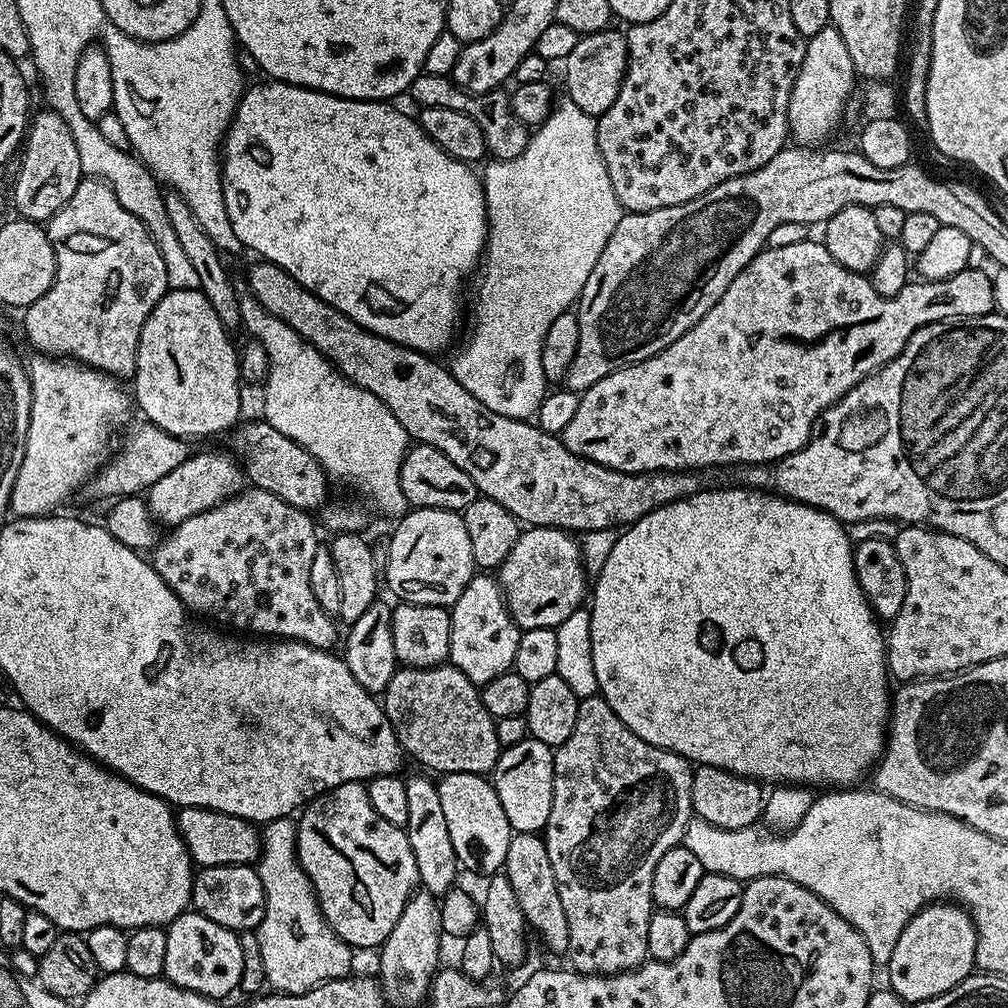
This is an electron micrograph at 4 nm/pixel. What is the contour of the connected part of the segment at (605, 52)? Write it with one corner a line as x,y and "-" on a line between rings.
607,28
579,37
574,49
562,64
569,103
594,118
599,118
614,104
628,67
627,37
614,29

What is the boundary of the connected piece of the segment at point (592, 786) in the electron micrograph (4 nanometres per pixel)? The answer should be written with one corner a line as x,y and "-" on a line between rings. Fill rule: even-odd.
597,694
581,699
578,718
574,722
574,730
570,733
570,738
566,738
566,742
562,742
554,752
554,802
550,806
550,818
542,833
546,854
550,854
550,866
554,866
554,878
558,882
558,898
562,898
562,910
566,910
566,926
570,926
570,942
566,959
575,971
587,976
613,976
616,972
631,972
633,968
640,967
649,959
646,934
650,931
650,918
654,911
651,883
659,859
683,841
686,826
689,820
693,819
690,798
692,769
693,765
685,756
679,756
677,752
659,748
638,738
638,734
634,734
634,730
630,730
622,722
622,718
614,714
614,710
610,710
603,696

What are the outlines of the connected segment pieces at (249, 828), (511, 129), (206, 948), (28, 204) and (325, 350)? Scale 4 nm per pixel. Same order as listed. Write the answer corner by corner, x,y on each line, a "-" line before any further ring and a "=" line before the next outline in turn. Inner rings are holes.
180,808
175,813
180,837
192,856
193,865
200,868
230,866
231,864
255,865
260,859
262,832
251,820
243,820
234,814
222,814
209,808
=
421,72
414,78
410,89
410,96
417,100
420,108
430,106
446,106
446,110
462,110
462,114
470,114
478,126
482,126
482,134
486,138
486,146
489,153
495,159
509,160
518,158
522,150
526,150
530,135
529,125
523,124
514,114
512,102
507,91
497,90
494,92
483,92
477,96
473,92
464,92
456,83
447,76
=
189,910
167,925
164,976
172,984
213,998
225,998
240,987
242,946
237,933
210,922
202,913
=
42,110
31,117
22,141
19,153
20,169
16,172
16,181
12,184
12,204
25,220
47,222
51,220
70,197
78,190
84,172
78,162
77,147
66,122
58,114
=
256,263
260,264
249,270
246,288
271,316
276,316
286,326
293,328
302,339
314,345
350,383
357,384
362,390
370,390
370,394
374,394
374,398
378,398
378,402
382,402
386,410
398,418
406,434
415,443
442,450
442,454
446,454
446,458
450,458
458,470
466,470
477,493
498,502
498,506
506,506
506,510
510,510
510,514
514,514
521,525
562,528
573,534
600,532
611,524
630,525
662,506
676,500
686,500
701,491
702,484
695,471
619,472
574,454
564,445
559,435
544,432
535,423
494,414
494,410
482,406
482,402
478,402
478,398
474,398
474,394
466,390
462,382
455,380
445,365
443,368
436,361
439,359
375,336
370,330
358,326
358,322
346,314
334,310
334,306
322,302
322,298
306,290
278,265

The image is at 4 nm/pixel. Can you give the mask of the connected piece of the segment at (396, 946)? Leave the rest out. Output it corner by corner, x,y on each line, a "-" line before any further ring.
423,890
413,892
402,910
402,918
398,918
398,922
394,922
394,930
390,930
386,942
378,949
378,955
380,955
378,983
384,989
385,1001
397,1000
400,1004
416,1004
419,1000
427,1001
429,999
432,978
442,964
440,961
440,940
442,941
443,931
440,900

